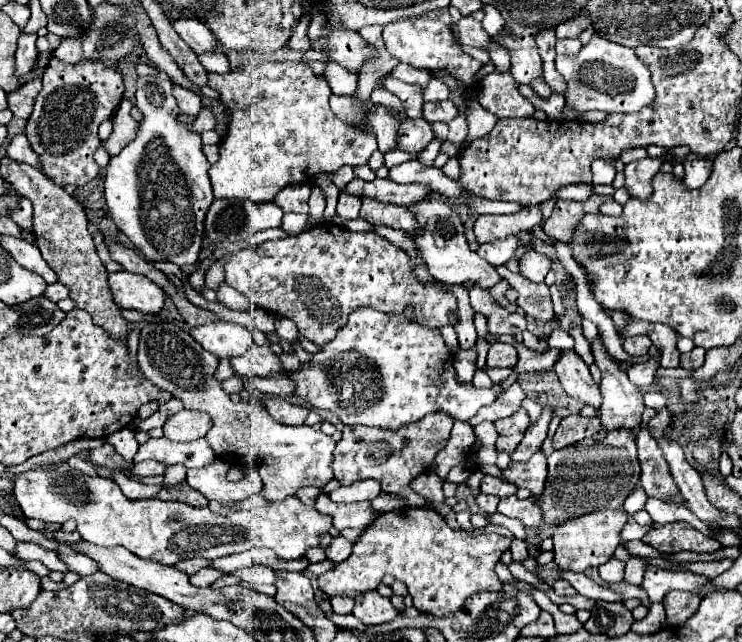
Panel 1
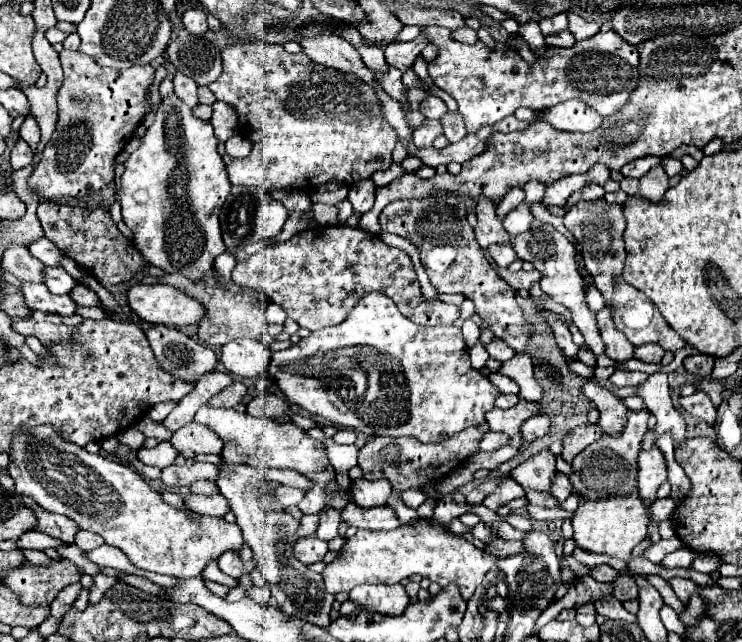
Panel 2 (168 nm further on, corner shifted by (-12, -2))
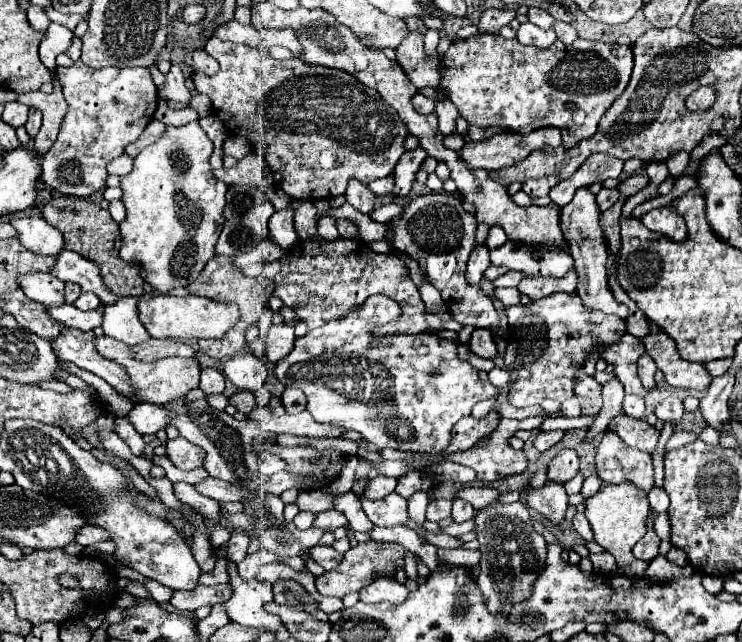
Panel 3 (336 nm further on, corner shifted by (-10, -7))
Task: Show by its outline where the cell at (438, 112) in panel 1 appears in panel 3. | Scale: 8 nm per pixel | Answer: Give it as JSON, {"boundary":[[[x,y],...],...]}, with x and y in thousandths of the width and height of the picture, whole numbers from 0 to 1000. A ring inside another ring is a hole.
{"boundary":[[[561,145],[561,148],[555,151],[555,164],[558,164],[558,170],[561,170],[563,176],[569,176],[569,179],[585,176],[585,157],[580,157],[577,151],[571,151],[569,145]]]}

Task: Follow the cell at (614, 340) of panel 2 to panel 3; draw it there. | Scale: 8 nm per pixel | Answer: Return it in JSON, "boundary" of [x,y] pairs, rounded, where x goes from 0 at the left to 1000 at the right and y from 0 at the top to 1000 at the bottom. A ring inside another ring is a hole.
{"boundary":[[[790,291],[779,294],[779,301],[768,313],[768,319],[757,322],[757,341],[755,344],[757,344],[755,354],[760,360],[768,396],[774,403],[774,419],[779,425],[776,455],[783,463],[787,478],[792,478],[792,484],[825,488],[836,497],[846,494],[846,478],[832,470],[819,447],[817,419],[819,388],[809,354],[809,326],[806,326],[803,307],[795,301],[795,294],[790,294]]]}

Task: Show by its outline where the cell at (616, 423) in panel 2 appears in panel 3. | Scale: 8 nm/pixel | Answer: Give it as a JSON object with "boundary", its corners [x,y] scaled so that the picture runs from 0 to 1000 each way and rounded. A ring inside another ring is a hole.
{"boundary":[[[844,646],[827,650],[817,668],[830,674],[844,693],[871,706],[879,706],[884,699],[884,690],[889,681],[889,674],[884,674],[884,668],[876,665],[871,656],[860,656]]]}

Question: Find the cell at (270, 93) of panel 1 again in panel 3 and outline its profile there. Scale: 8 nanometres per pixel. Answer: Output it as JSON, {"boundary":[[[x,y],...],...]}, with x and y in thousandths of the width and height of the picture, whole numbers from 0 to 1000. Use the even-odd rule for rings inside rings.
{"boundary":[[[283,58],[275,76],[296,98],[296,111],[288,120],[264,114],[259,120],[264,142],[278,145],[286,154],[288,173],[302,185],[315,210],[332,213],[340,232],[358,245],[367,273],[375,279],[372,288],[377,288],[388,307],[426,313],[464,304],[472,279],[482,279],[496,288],[504,279],[526,273],[539,241],[547,235],[542,226],[547,198],[539,192],[536,176],[531,176],[531,170],[520,164],[507,142],[488,132],[480,120],[472,120],[472,114],[415,101],[396,89],[372,95],[342,73],[318,70],[291,58]]]}

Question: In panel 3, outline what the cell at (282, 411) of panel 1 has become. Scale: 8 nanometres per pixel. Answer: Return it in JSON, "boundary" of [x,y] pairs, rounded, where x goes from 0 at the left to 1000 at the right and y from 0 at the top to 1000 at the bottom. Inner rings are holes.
{"boundary":[[[323,609],[323,612],[313,615],[313,618],[310,618],[310,628],[313,628],[323,643],[329,643],[329,646],[337,646],[337,643],[348,634],[348,628],[345,628],[345,621],[342,621],[342,612],[337,612],[337,609]]]}

